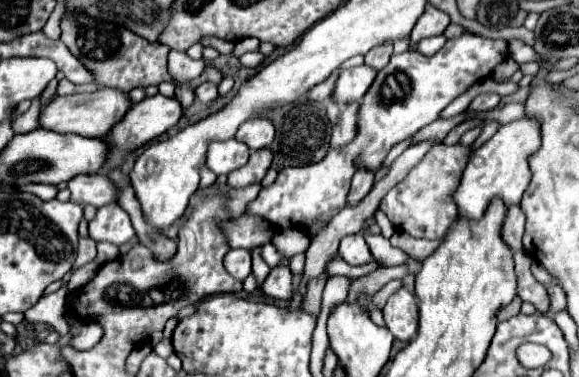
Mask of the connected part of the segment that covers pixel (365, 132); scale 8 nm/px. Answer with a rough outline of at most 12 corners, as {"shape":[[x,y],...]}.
{"shape":[[475,33],[391,55],[325,159],[285,167],[247,205],[319,235],[351,177],[507,57]]}

